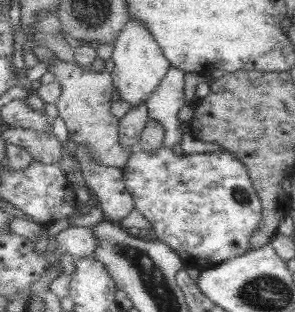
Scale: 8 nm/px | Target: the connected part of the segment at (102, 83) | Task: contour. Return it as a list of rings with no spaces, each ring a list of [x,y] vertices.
[[[38,45],[32,51],[41,62],[47,62],[47,72],[53,72],[57,81],[62,85],[61,99],[57,102],[59,116],[64,119],[71,131],[69,138],[73,145],[84,143],[91,148],[93,158],[99,160],[100,165],[124,168],[128,165],[130,155],[136,146],[124,149],[120,145],[118,121],[120,118],[110,114],[112,96],[116,87],[111,73],[79,66],[76,62],[62,60],[56,53],[52,53],[47,46]]]

